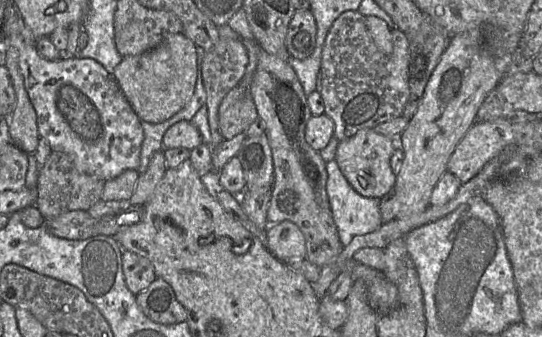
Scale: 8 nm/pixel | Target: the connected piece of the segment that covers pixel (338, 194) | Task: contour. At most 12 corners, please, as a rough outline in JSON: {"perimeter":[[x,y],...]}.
{"perimeter":[[335,160],[327,195],[341,244],[377,231],[380,200],[359,195]]}

